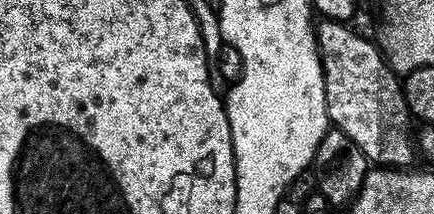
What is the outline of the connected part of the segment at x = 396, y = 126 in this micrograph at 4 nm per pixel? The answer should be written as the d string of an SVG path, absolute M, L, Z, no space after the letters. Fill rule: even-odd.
M342 20L318 21L315 41L323 67L327 119L360 146L368 163L378 167L408 169L417 160L413 136L409 134L413 117L407 111L400 77L387 64L374 39L366 40L350 32Z

